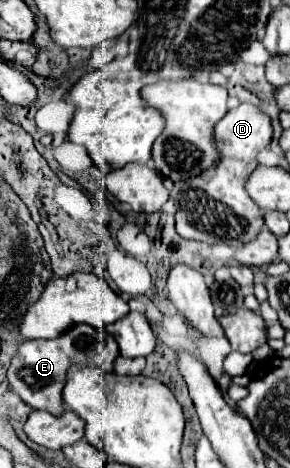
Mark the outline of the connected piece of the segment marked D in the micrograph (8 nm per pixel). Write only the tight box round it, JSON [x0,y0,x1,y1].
[171,103,271,245]

